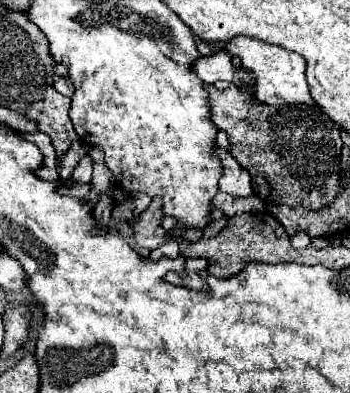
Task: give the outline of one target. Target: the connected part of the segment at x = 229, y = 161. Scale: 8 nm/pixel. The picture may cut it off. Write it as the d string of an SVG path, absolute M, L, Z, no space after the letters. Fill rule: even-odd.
M215 145L215 155L223 163L223 177L219 181L219 189L223 193L229 193L233 197L249 197L253 195L253 183L251 175L239 165L239 161L229 153L229 149L223 149Z

